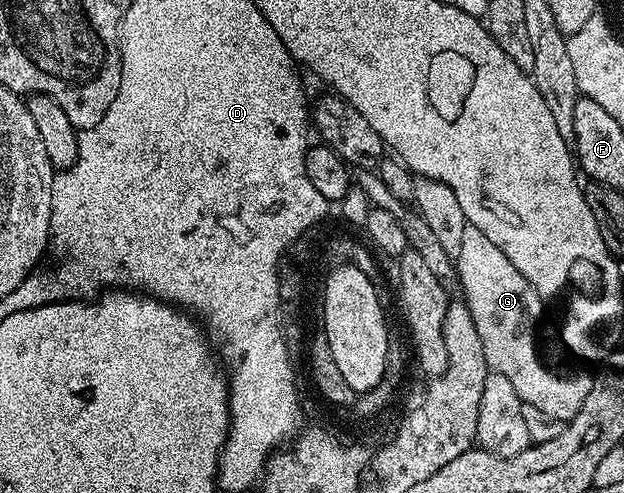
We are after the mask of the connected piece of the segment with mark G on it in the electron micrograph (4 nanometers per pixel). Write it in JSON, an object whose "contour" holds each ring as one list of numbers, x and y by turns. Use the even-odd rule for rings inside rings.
{"contour":[[467,226,464,229,466,239,462,238,460,244,460,253,456,257,456,279,460,284,462,282,461,294,464,296,464,302,472,313,472,321,476,321,476,333,480,333,480,341,484,345,486,354,486,365,491,372,498,372,508,377,512,383,513,389,516,389,518,398,520,398,527,408,535,407,542,415,547,415,550,419,562,419,569,421,573,419,574,414,584,405,584,401,590,392,592,382,591,376,585,375,582,371,573,371,570,367,565,367,554,355,546,352,546,347,542,344,542,307,544,300,532,289,530,282,480,233,480,229]]}

